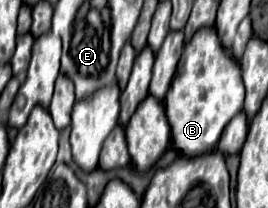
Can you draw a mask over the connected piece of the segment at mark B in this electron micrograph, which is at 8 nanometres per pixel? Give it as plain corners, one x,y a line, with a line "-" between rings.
202,28
184,46
172,86
164,98
164,110
172,128
172,142
188,158
216,150
226,124
244,106
244,84
240,66
220,46
214,28

